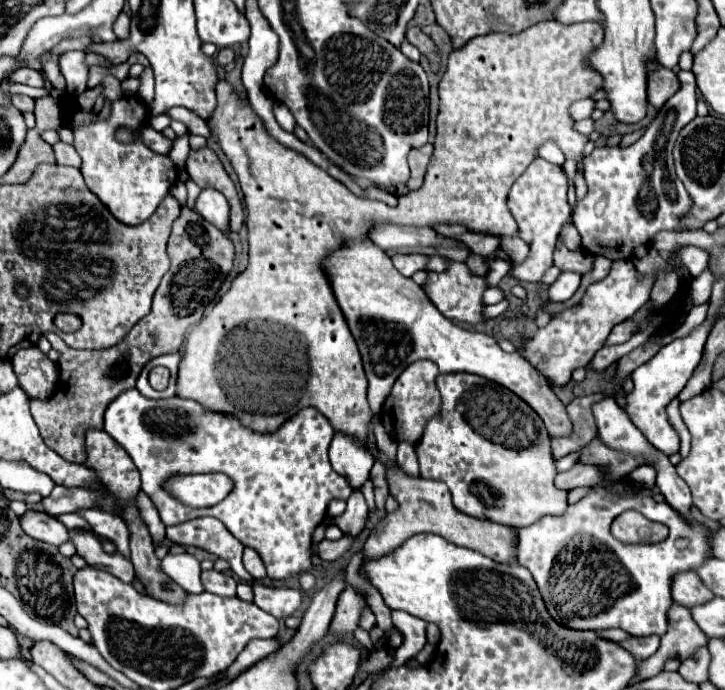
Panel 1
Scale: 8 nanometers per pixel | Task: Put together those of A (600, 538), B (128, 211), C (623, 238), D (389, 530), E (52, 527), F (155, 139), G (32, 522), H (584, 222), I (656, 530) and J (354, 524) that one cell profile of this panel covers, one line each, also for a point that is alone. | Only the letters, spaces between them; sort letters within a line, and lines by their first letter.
A
B
C H
D
E G
F
I
J

